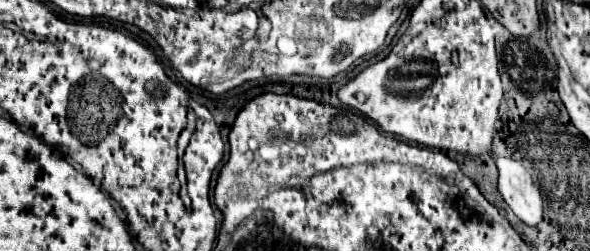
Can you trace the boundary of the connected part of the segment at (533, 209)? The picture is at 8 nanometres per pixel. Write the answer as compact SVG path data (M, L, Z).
M505 157L495 159L498 169L497 189L511 211L529 227L543 221L543 195L533 183L531 173L522 163Z

